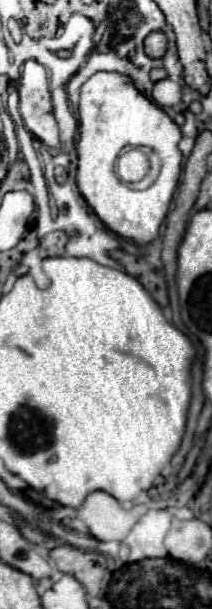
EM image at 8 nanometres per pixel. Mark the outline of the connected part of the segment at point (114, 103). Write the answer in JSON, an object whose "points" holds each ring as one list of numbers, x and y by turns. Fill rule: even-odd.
{"points":[[95,72,81,86,79,116,77,186,83,198,113,234,133,244,153,242,159,236,181,174,183,154,179,150,179,126,163,108,137,90,129,74,121,72],[137,146,149,146,161,156,161,172,147,190,129,190,115,174,115,160,121,150]]}

